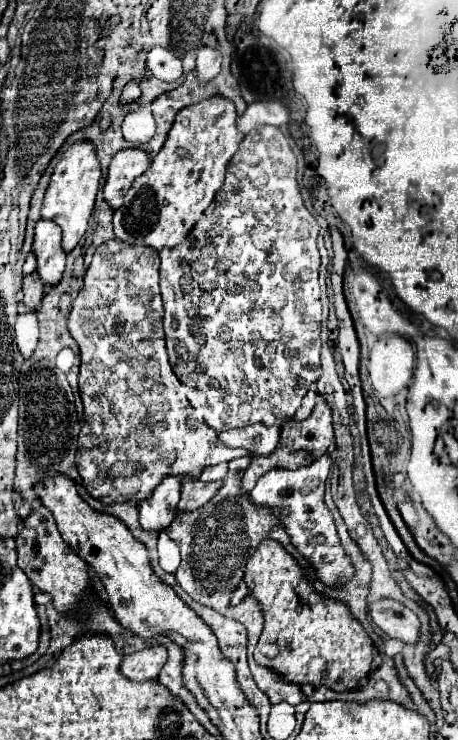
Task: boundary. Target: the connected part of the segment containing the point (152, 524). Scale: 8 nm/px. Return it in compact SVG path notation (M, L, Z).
M166 477L162 485L156 487L152 497L138 507L142 529L156 533L168 529L170 521L174 521L176 517L178 499L180 499L180 479Z

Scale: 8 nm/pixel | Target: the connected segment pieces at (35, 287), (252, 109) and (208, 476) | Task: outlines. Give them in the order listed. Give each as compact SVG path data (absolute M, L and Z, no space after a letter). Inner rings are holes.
M34 271L32 275L28 275L28 277L24 277L22 293L24 293L22 303L24 303L28 309L36 311L36 309L40 307L42 297L44 297L44 285L40 283L40 277L38 277L38 273L36 273L36 271Z
M258 101L248 105L248 109L238 117L238 131L242 131L244 135L250 133L252 129L264 127L264 125L274 125L280 127L284 123L288 123L290 113L288 109L278 103L278 101Z
M222 462L218 465L214 465L214 467L204 469L202 475L200 475L200 479L202 479L202 481L224 481L224 479L226 479L227 471L228 463Z

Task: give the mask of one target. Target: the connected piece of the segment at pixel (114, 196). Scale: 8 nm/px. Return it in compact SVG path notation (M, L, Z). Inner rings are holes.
M124 149L112 157L104 185L104 201L112 207L112 211L120 209L126 191L134 179L148 169L148 165L150 159L142 149Z

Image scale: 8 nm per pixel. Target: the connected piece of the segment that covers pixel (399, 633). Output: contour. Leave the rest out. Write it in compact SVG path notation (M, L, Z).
M380 599L368 605L372 621L392 639L400 639L406 645L414 645L420 633L420 621L414 611L394 599Z

